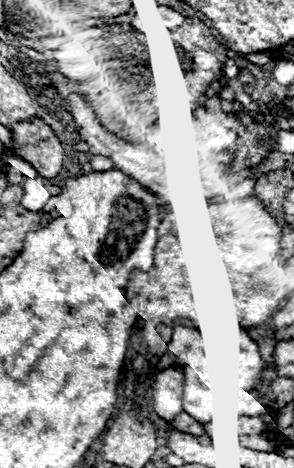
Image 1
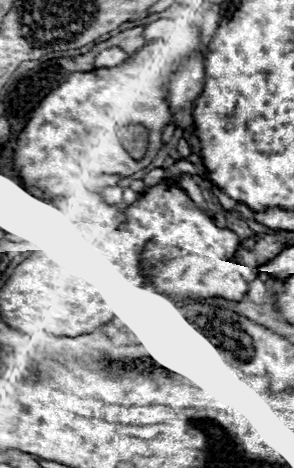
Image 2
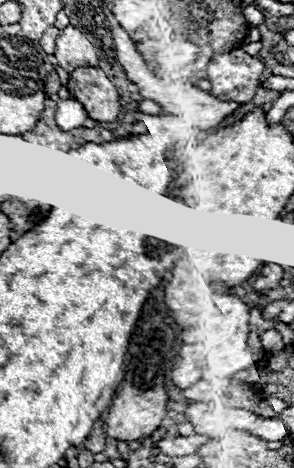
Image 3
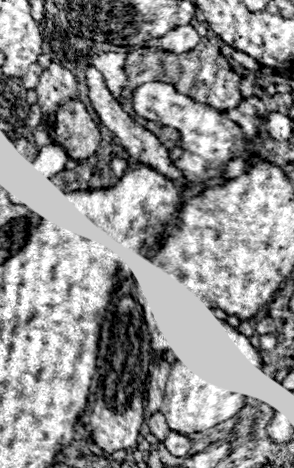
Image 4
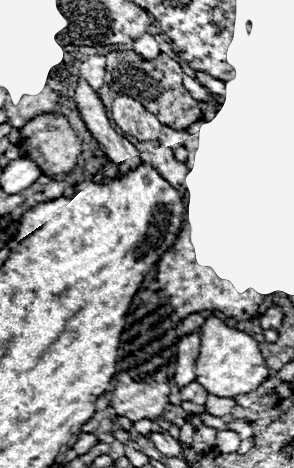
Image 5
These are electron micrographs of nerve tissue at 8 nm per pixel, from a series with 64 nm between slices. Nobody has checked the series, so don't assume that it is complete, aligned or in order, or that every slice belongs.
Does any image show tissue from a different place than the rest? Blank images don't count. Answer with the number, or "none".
2

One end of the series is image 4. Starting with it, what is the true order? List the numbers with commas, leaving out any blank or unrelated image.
4, 5, 3, 1

